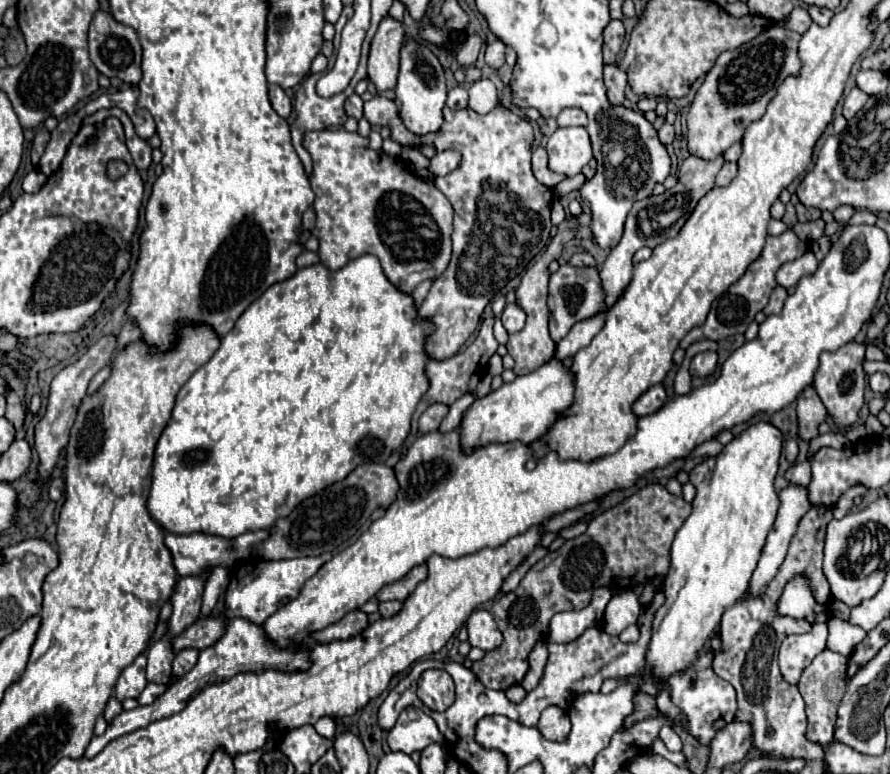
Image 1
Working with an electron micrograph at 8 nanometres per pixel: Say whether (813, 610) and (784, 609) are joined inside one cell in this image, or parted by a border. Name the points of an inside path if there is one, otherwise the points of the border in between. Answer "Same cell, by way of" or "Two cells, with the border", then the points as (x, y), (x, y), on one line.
Same cell, by way of (798, 607)

